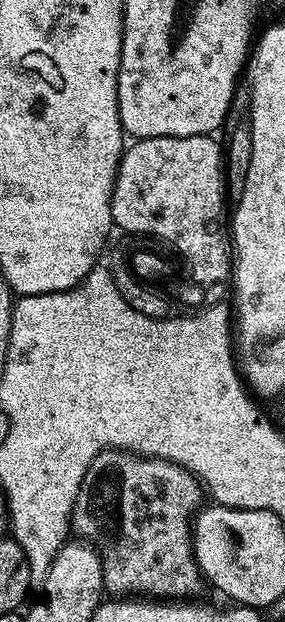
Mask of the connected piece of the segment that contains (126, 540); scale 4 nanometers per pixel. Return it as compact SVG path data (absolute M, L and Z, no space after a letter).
M104 450L82 480L70 530L100 553L109 595L192 600L206 586L192 551L194 519L203 498L206 491L200 479L170 460L146 458L128 450Z

